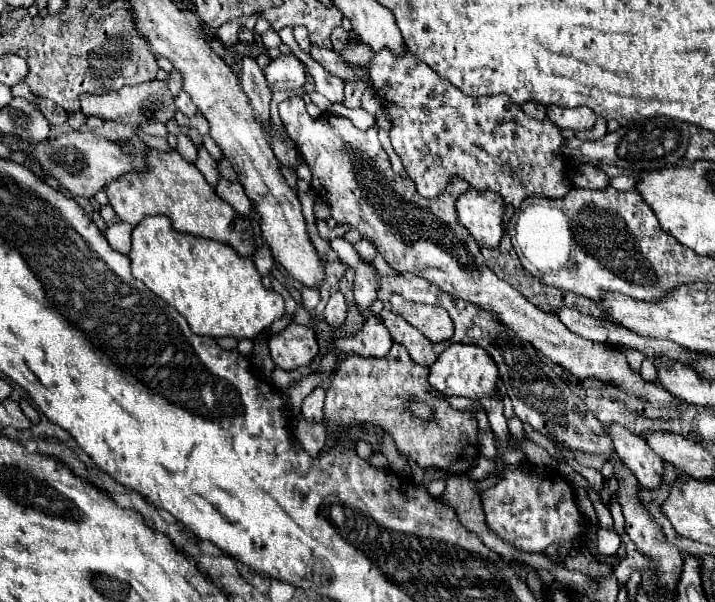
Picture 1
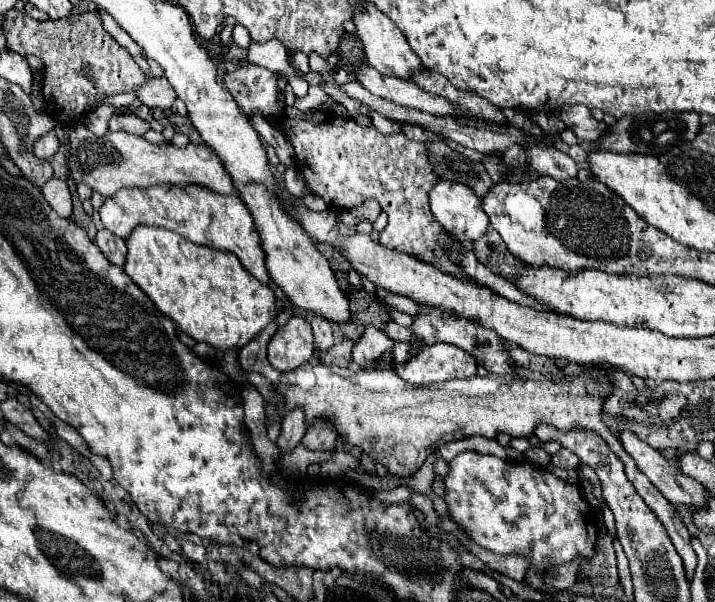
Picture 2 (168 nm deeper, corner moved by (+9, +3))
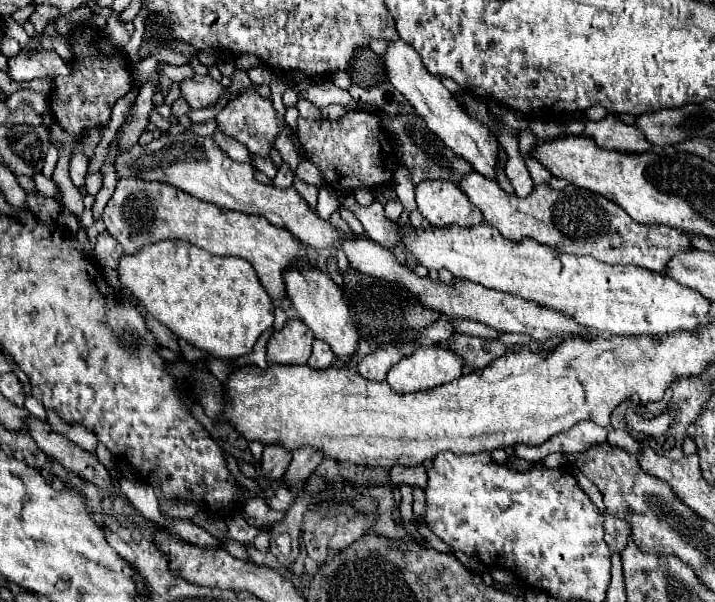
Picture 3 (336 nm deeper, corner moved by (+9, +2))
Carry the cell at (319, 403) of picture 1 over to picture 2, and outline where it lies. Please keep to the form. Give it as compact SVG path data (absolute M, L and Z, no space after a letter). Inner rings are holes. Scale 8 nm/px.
M293 408L293 412L287 412L281 424L281 436L277 440L277 446L281 452L293 450L305 436L307 424L305 424L305 412L301 408Z

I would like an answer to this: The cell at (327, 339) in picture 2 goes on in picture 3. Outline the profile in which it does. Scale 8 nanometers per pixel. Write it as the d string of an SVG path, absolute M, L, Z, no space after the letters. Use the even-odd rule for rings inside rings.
M315 339L315 343L313 343L313 353L311 353L311 357L309 357L309 367L321 371L321 369L331 367L333 361L335 361L335 357L333 357L333 351L329 349L329 345L327 345L325 341Z

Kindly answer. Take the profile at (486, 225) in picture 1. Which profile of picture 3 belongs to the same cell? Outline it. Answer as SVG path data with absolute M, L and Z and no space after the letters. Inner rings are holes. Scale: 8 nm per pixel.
M443 179L419 183L415 187L415 201L419 213L433 225L473 227L483 223L481 211L469 203L465 193Z

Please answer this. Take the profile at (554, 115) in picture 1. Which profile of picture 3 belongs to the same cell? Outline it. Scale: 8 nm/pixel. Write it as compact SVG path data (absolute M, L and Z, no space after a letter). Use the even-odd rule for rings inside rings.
M611 113L601 121L585 121L585 135L609 151L645 153L653 147L645 141L645 137L641 137L641 129L625 125L617 115Z

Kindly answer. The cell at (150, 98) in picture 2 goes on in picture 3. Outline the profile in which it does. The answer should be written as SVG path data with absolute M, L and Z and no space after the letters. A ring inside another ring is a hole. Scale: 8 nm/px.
M195 75L181 83L181 95L187 99L191 109L203 109L217 105L227 95L227 87L209 75Z

